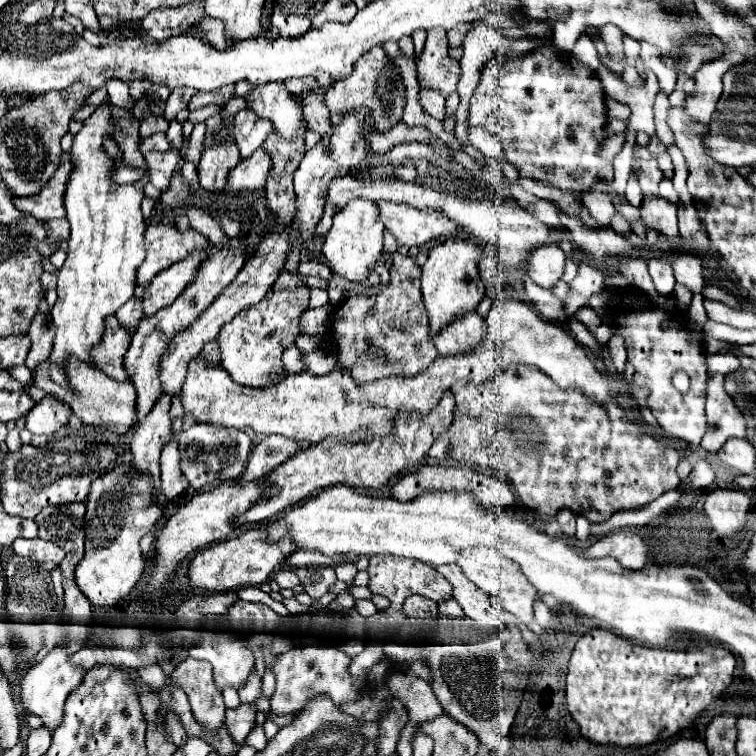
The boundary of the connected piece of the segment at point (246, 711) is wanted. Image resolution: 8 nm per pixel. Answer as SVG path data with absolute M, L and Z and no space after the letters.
M254 703L242 704L238 709L226 710L226 729L234 741L244 741L256 725L258 707Z

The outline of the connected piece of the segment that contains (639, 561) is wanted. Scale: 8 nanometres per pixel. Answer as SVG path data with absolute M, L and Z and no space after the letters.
M614 531L584 551L586 557L616 557L624 569L642 569L648 559L648 547L632 531Z

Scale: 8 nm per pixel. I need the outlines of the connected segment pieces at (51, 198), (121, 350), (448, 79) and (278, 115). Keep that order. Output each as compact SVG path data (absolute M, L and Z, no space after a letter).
M66 159L66 163L60 165L56 175L48 181L48 185L38 195L16 197L14 205L20 211L24 211L40 221L66 217L66 213L64 213L64 185L68 183L70 171L72 171L72 161Z
M112 315L106 319L104 339L92 349L94 365L116 381L128 381L128 375L124 373L124 353L128 351L128 341L132 341L132 333L134 331L124 329L120 321Z
M430 29L426 37L426 47L422 57L416 61L418 79L422 87L442 89L442 95L448 97L456 91L460 79L460 65L448 55L446 29Z
M268 83L254 87L248 95L244 95L244 99L248 109L258 117L272 121L274 129L280 131L284 139L296 139L302 109L298 109L298 103L294 101L294 97L290 97L284 83Z

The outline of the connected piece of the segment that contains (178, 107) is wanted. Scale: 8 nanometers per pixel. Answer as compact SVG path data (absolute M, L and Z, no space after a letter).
M178 87L178 89L174 89L174 91L170 93L170 97L168 97L168 101L166 101L166 109L164 109L164 115L162 115L162 117L164 117L166 121L176 119L178 111L182 111L182 109L188 107L188 101L190 101L190 97L192 97L194 93L196 93L196 91L190 89L190 87Z

